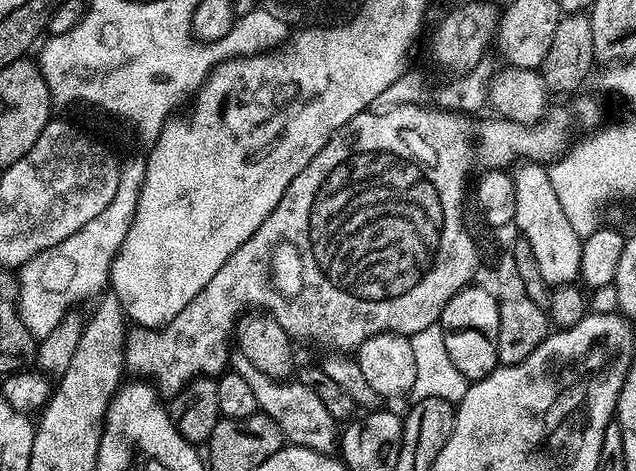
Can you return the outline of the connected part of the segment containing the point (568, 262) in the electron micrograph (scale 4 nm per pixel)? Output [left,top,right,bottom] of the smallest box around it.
[511,162,582,286]

